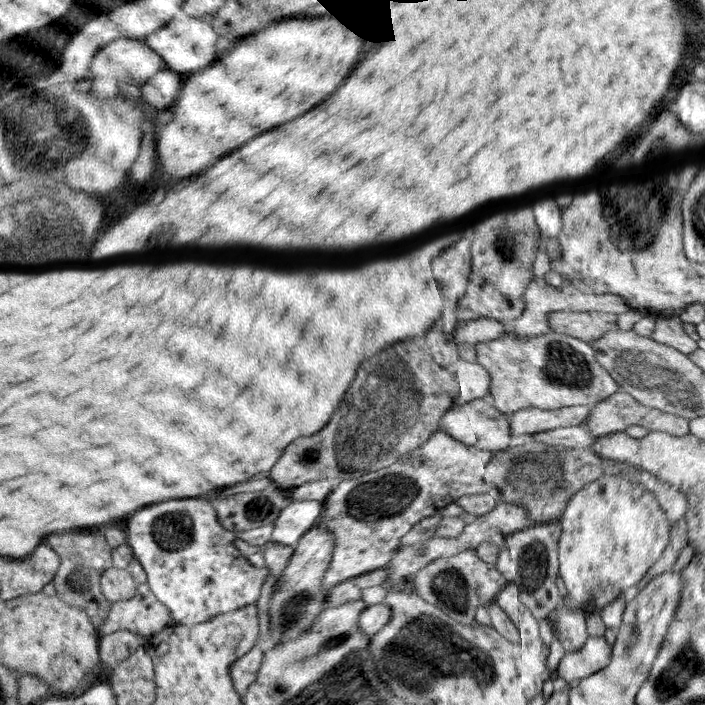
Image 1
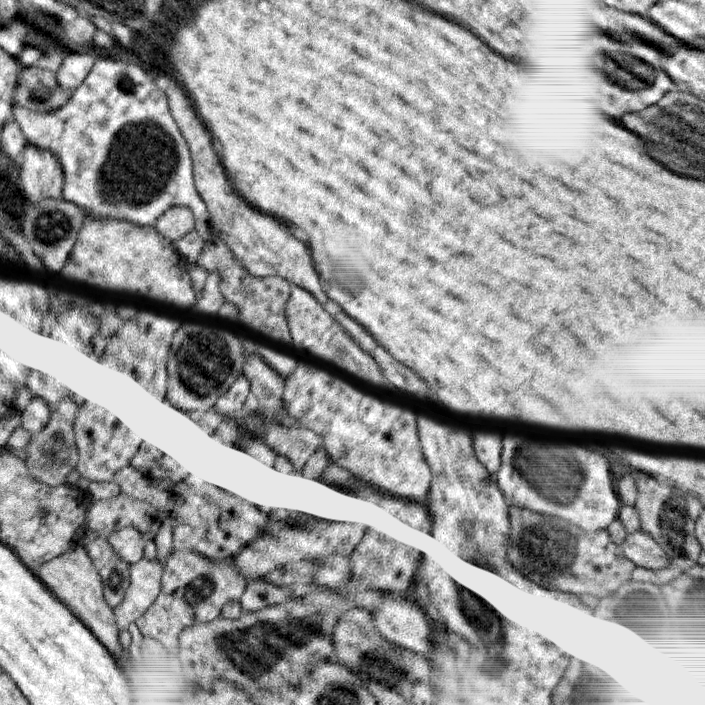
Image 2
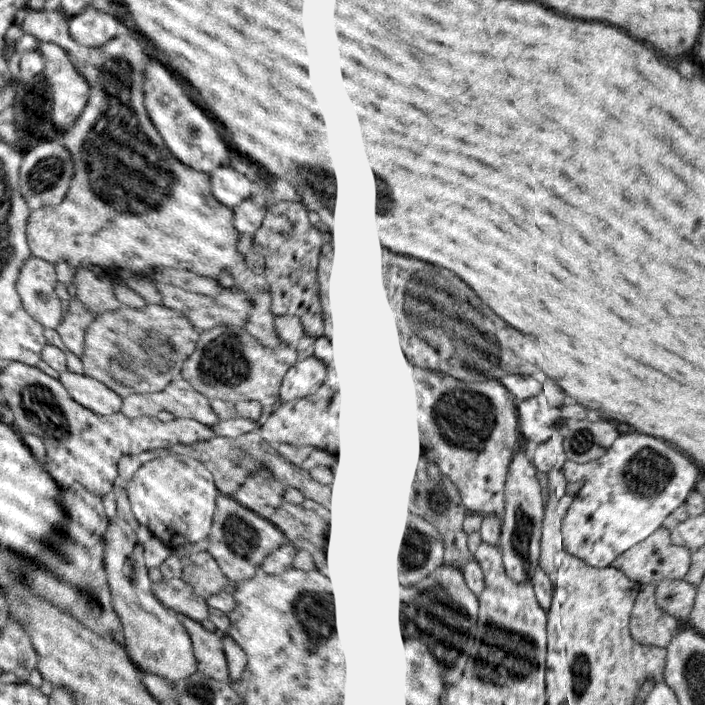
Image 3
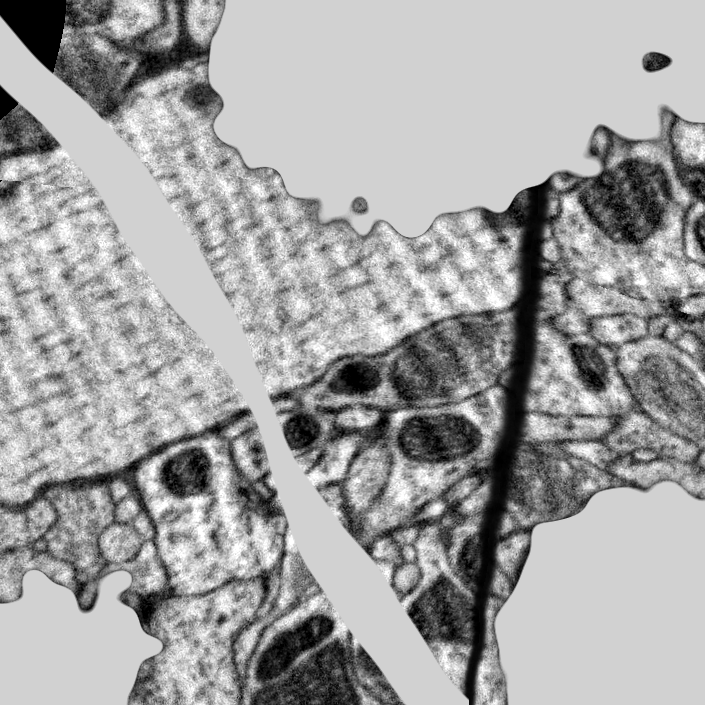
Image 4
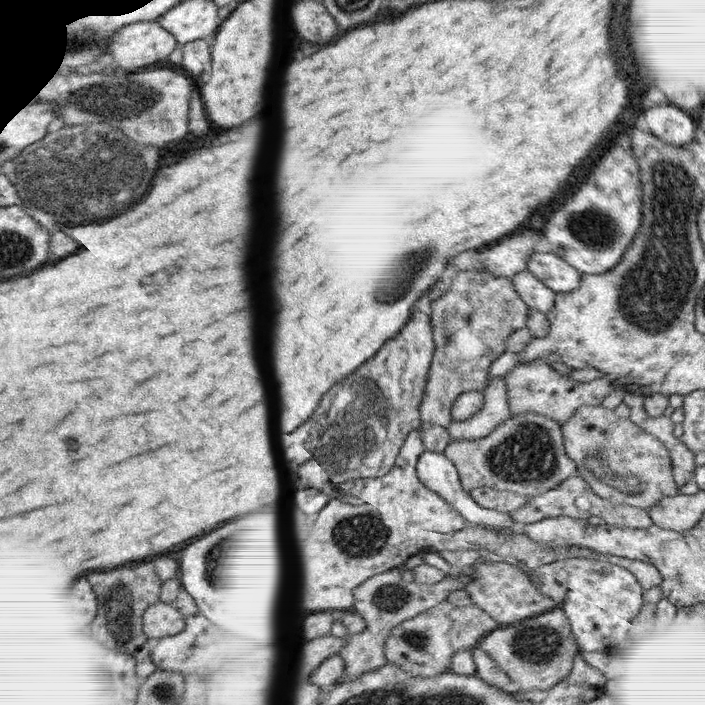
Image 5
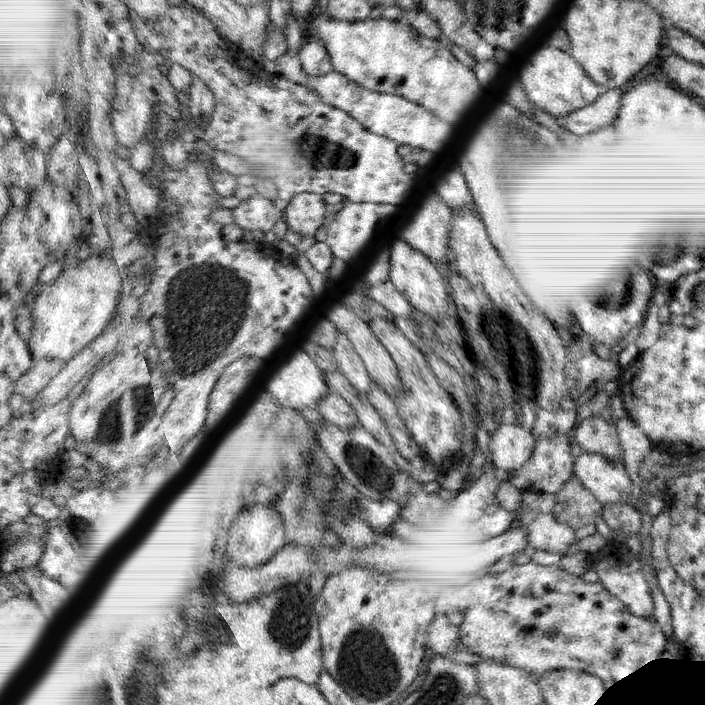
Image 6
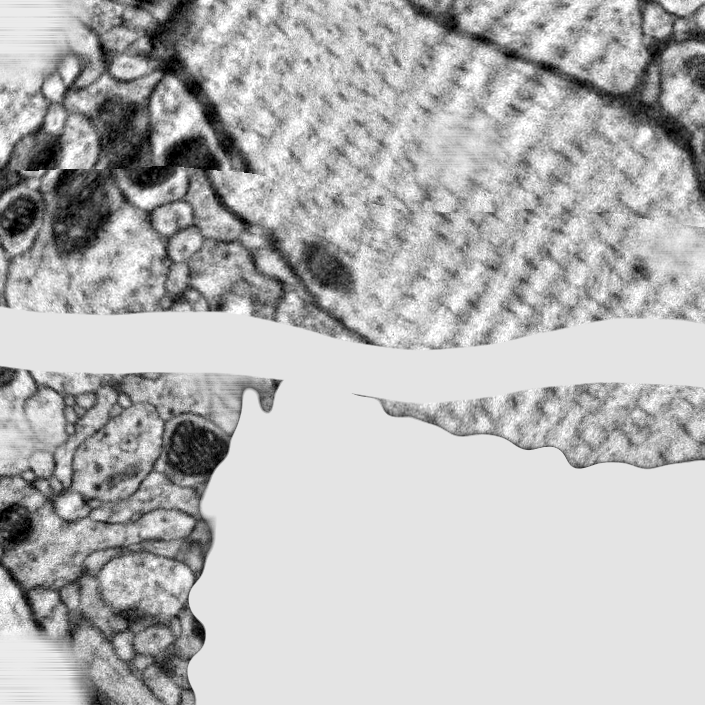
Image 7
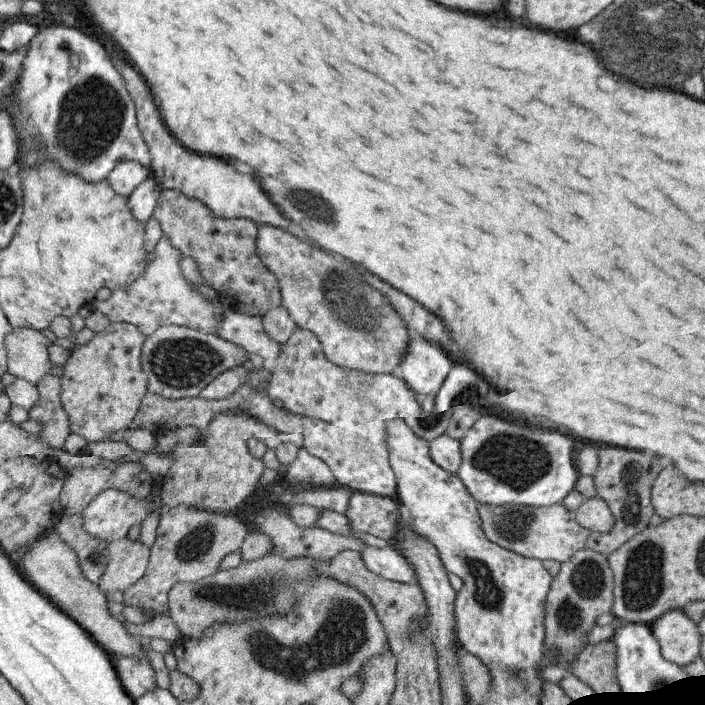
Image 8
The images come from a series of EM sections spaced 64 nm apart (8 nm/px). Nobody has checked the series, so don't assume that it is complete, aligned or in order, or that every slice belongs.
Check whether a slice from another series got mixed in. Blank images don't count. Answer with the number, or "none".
6

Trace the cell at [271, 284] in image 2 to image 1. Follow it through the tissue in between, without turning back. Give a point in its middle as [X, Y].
[503, 243]

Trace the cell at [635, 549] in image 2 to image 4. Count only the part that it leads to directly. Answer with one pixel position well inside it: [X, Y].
[119, 543]

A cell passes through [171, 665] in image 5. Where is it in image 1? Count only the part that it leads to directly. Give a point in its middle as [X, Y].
[144, 616]

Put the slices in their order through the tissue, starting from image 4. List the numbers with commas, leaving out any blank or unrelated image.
4, 1, 3, 5, 7, 8, 2

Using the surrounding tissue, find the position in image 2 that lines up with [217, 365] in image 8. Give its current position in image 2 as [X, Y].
[231, 373]

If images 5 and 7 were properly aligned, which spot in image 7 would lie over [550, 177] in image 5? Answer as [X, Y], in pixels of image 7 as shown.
[232, 127]

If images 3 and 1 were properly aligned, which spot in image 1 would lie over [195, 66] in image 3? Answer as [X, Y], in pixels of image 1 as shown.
[596, 135]

